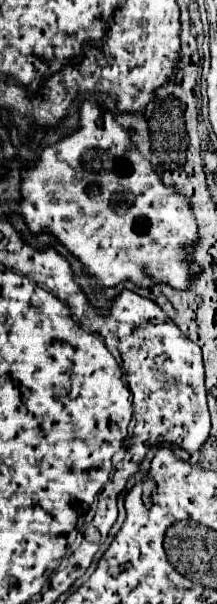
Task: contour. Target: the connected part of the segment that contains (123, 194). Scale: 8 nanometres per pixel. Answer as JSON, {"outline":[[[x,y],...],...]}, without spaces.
{"outline":[[[88,101],[82,103],[78,131],[44,149],[40,161],[22,171],[20,213],[34,233],[48,231],[72,251],[102,287],[114,287],[120,281],[130,279],[138,287],[150,287],[156,281],[164,281],[174,289],[184,289],[190,275],[200,271],[192,265],[190,257],[190,247],[196,243],[198,233],[188,199],[160,181],[148,159],[130,143],[128,131],[122,129],[110,113]]]}

